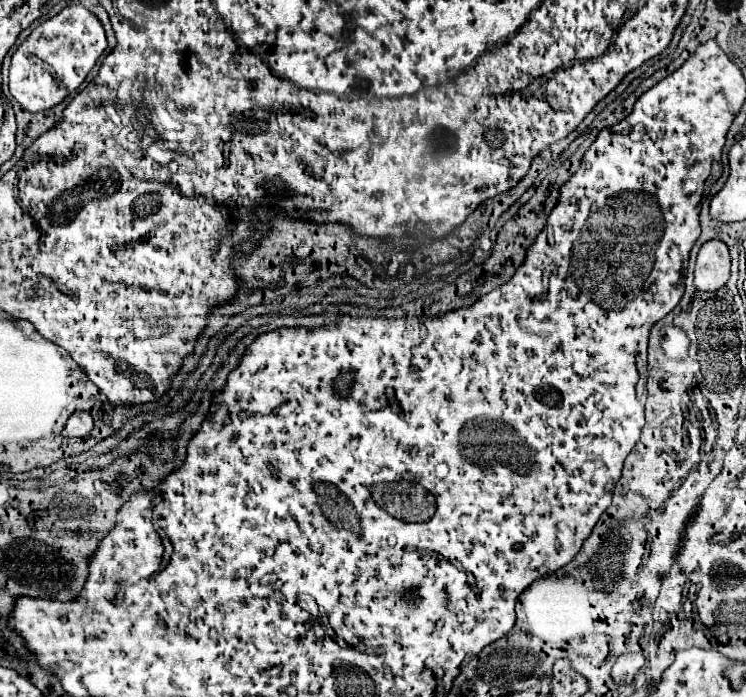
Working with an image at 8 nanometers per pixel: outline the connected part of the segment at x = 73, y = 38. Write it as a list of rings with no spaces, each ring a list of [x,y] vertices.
[[[69,5],[59,15],[33,29],[29,39],[17,47],[9,67],[9,91],[29,113],[53,109],[71,95],[71,91],[81,87],[105,47],[107,39],[99,19],[83,5]]]

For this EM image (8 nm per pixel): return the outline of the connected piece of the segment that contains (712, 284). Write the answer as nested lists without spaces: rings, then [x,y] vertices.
[[[721,239],[703,243],[695,265],[695,287],[699,291],[717,291],[727,283],[729,271],[729,247]]]

